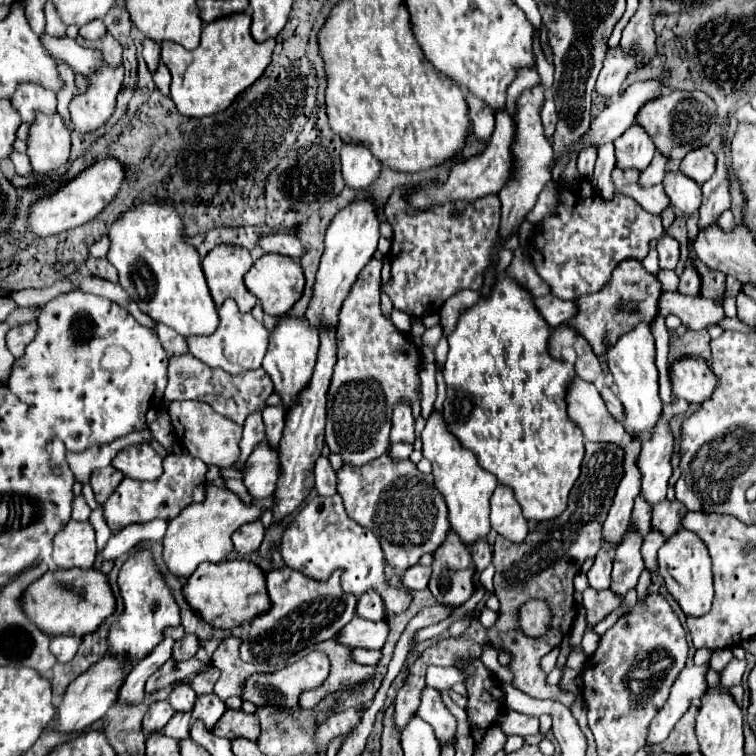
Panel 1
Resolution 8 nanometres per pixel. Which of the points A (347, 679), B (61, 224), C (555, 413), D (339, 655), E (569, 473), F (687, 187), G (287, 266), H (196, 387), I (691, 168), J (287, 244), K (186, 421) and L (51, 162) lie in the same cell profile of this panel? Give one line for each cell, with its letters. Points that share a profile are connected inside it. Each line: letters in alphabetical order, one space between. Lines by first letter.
A D
B
C E
F
G
H
I
J
K
L

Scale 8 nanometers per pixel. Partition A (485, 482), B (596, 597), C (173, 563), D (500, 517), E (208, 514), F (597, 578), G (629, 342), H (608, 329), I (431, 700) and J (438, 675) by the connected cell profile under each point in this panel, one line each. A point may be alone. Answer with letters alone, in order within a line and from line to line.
A
B
C E
D
F
G
H
I
J

